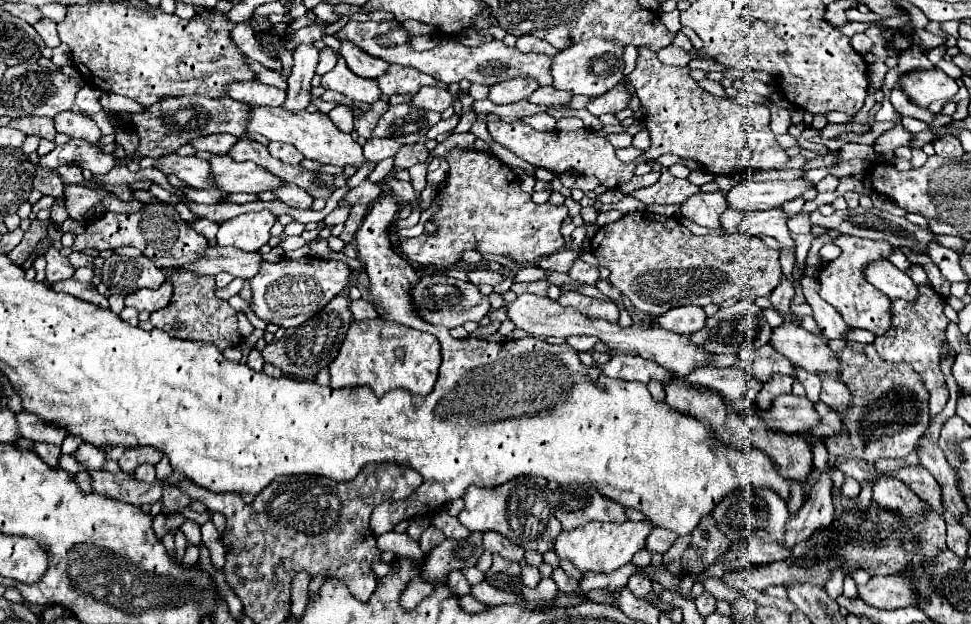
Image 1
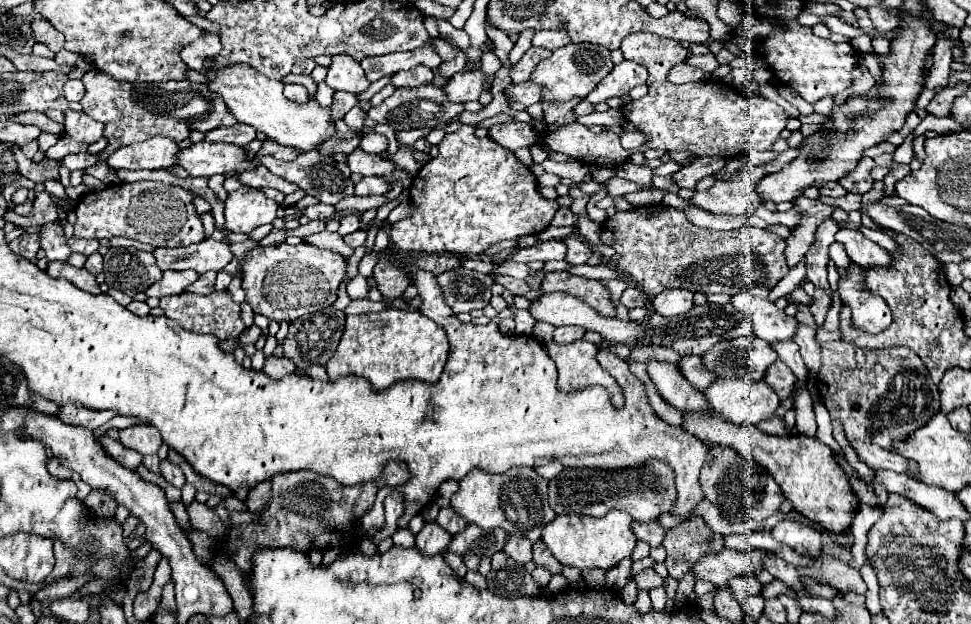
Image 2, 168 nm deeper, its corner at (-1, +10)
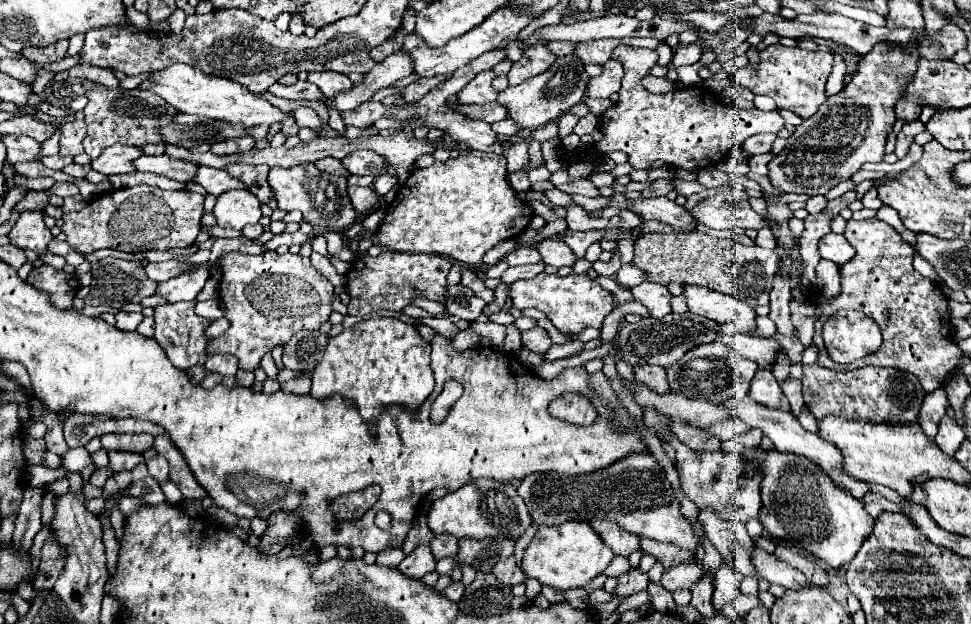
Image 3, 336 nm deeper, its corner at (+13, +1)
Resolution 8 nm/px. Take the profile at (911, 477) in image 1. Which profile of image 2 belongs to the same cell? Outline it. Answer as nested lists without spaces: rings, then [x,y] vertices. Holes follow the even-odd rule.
[[[854,442],[852,448],[858,452],[858,456],[870,466],[870,468],[886,468],[892,472],[916,472],[918,464],[914,460],[906,460],[904,456],[898,456],[896,452],[882,450],[878,444],[870,442]]]

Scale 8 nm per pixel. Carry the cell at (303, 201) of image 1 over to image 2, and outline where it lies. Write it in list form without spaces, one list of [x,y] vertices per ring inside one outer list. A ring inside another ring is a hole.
[[[258,164],[254,170],[250,172],[244,172],[238,176],[238,180],[246,186],[252,186],[252,188],[260,188],[260,186],[266,186],[266,188],[274,188],[274,190],[280,190],[282,194],[292,194],[300,188],[294,188],[294,184],[290,184],[288,180],[282,180],[280,176],[274,176],[266,166]]]

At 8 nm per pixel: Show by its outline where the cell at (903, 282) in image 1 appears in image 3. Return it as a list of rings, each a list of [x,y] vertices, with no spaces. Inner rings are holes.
[[[828,233],[820,239],[818,245],[818,253],[822,259],[830,259],[836,265],[844,265],[852,259],[854,255],[854,247],[844,239],[844,235],[836,235],[836,233]]]

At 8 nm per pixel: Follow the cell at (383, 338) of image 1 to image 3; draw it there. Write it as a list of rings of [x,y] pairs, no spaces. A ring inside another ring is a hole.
[[[370,317],[328,341],[324,357],[312,373],[310,395],[316,399],[332,395],[352,399],[364,421],[376,421],[382,407],[400,405],[416,411],[432,389],[430,345],[420,337],[418,329],[394,317]]]

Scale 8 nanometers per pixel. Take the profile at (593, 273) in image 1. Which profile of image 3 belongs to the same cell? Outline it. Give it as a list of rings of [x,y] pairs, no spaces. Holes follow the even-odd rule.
[[[556,237],[542,239],[536,245],[536,249],[542,255],[542,259],[544,259],[546,265],[564,267],[564,265],[574,265],[574,261],[576,261],[576,255],[572,253],[572,249],[562,239],[556,239]]]

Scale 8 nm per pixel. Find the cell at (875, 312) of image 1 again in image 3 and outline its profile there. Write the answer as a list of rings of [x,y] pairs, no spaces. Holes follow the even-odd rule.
[[[842,311],[840,315],[840,319],[828,319],[822,331],[832,361],[852,363],[880,349],[882,335],[870,317],[858,311]]]

